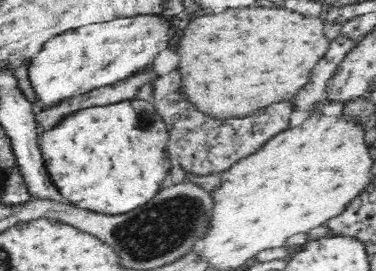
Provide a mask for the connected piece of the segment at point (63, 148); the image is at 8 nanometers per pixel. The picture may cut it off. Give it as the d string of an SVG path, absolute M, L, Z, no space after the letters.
M132 99L106 108L84 108L74 112L62 124L42 134L40 148L52 182L68 202L84 210L112 216L146 204L152 196L156 196L170 172L168 130L154 106L146 100Z

